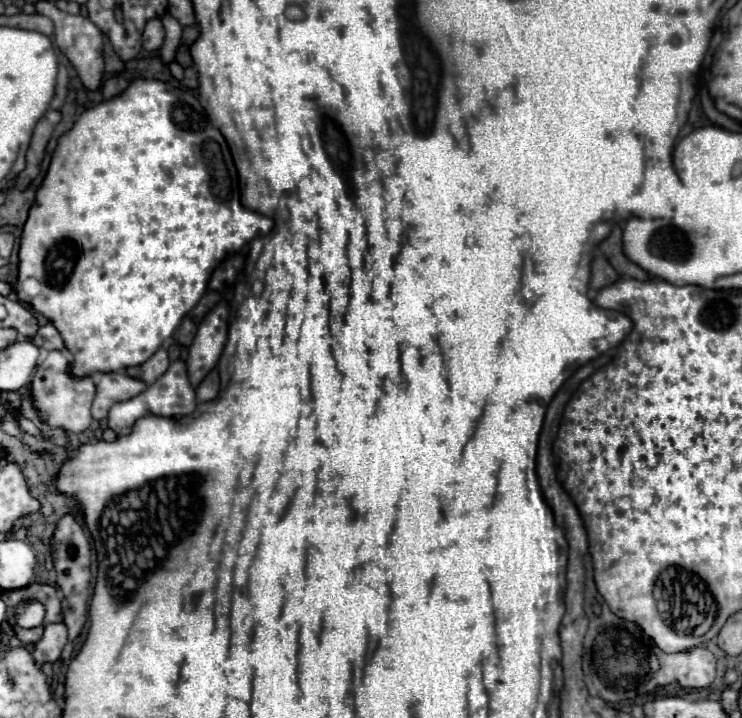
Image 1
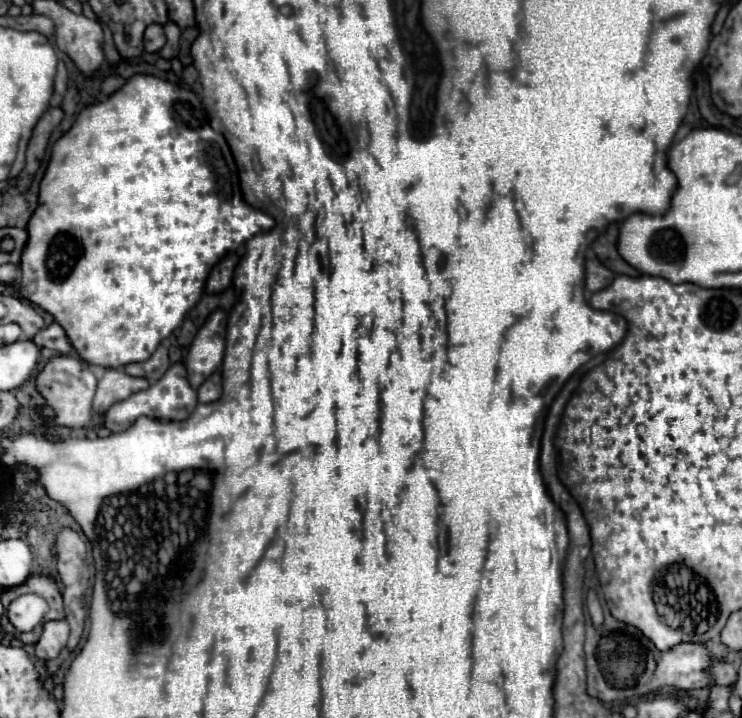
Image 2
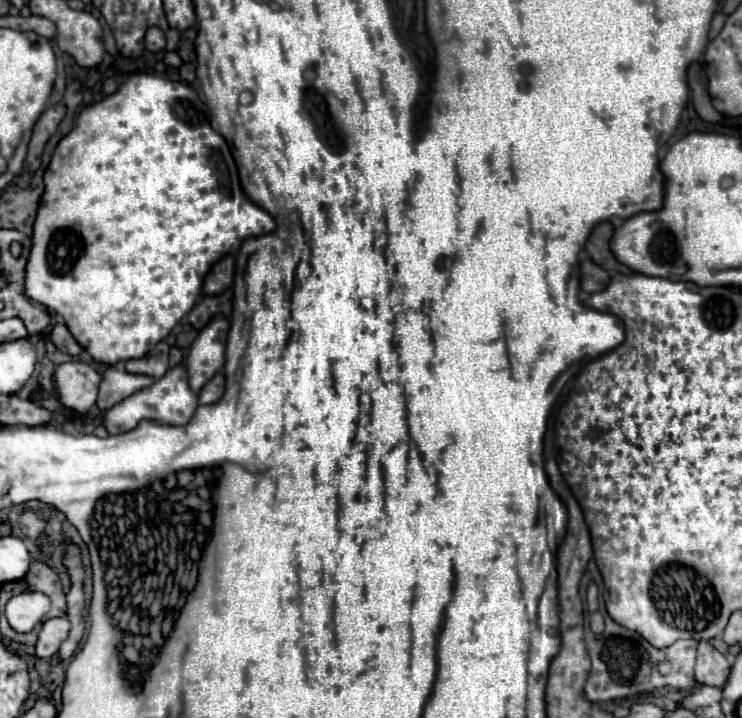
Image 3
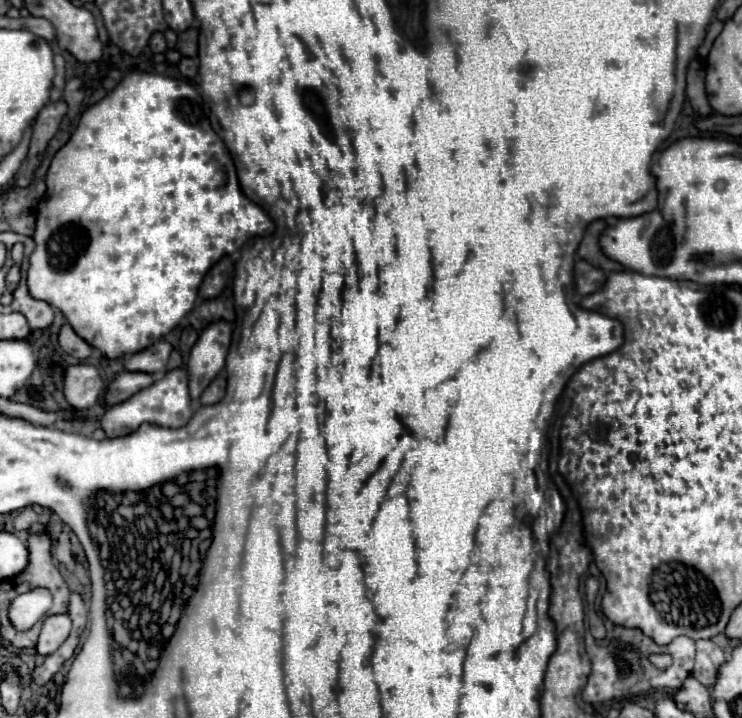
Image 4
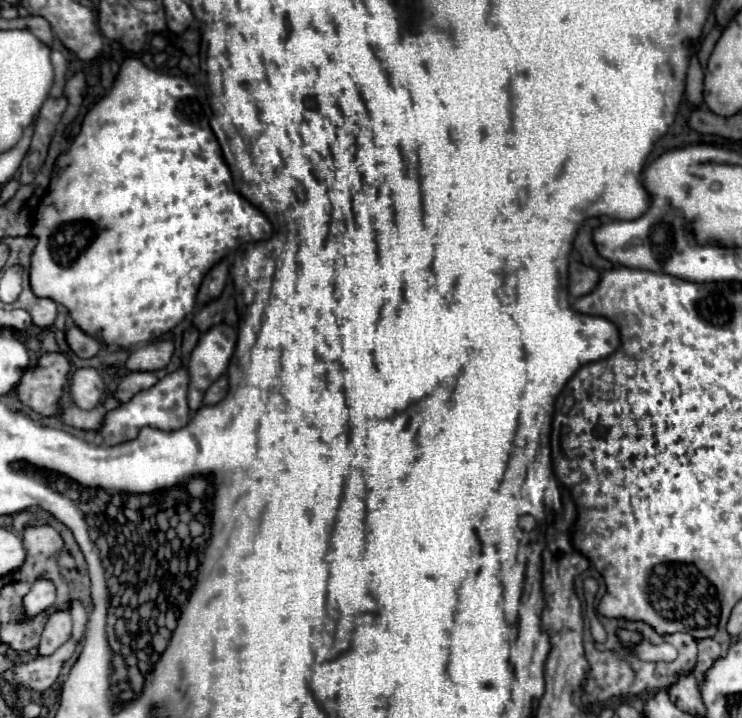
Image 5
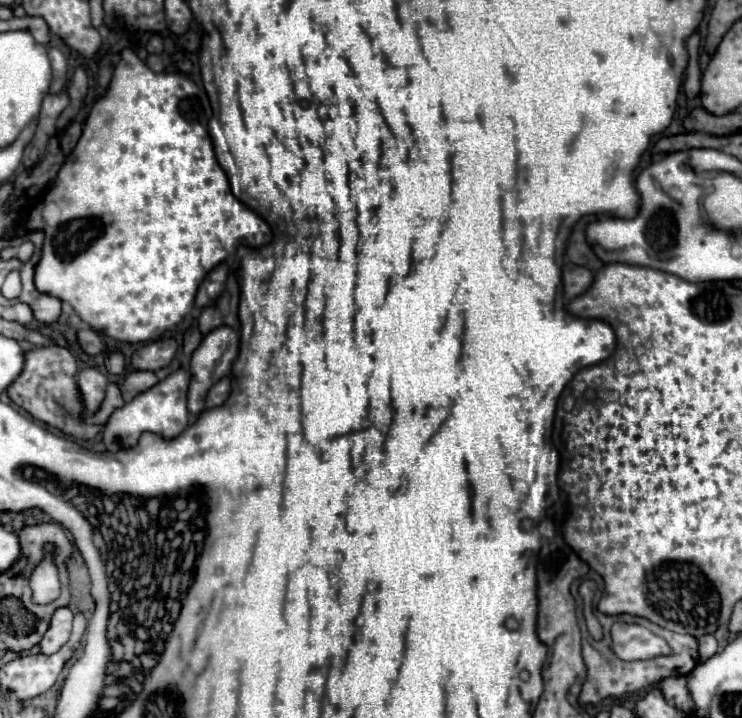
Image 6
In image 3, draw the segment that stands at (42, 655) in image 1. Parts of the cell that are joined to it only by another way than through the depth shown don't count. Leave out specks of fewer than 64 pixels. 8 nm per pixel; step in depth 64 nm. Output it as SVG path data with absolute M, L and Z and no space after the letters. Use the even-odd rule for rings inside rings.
M64 616L46 620L42 624L42 630L36 642L36 656L52 658L54 654L58 654L58 648L68 638L68 632L70 632L70 622Z

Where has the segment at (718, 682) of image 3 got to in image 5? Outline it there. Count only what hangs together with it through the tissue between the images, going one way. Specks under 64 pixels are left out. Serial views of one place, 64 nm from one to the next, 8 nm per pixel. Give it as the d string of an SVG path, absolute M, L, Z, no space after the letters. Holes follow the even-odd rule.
M704 638L698 640L698 660L696 660L696 668L692 670L692 676L696 676L696 680L704 680L706 670L722 656L722 648L716 640L712 638Z

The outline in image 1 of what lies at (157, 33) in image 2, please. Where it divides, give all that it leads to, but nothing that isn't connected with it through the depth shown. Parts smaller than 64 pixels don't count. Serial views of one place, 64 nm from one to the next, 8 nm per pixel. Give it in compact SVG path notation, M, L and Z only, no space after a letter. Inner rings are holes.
M160 18L148 20L148 24L144 28L144 36L142 36L144 48L154 52L154 50L158 50L162 46L162 42L164 42L164 26L162 26Z

